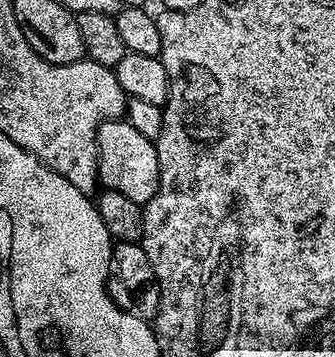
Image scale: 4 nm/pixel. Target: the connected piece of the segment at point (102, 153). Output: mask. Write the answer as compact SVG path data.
M126 118L110 119L97 129L97 149L99 150L99 182L106 190L116 191L129 201L145 205L157 193L159 184L159 162L155 140L137 133Z

